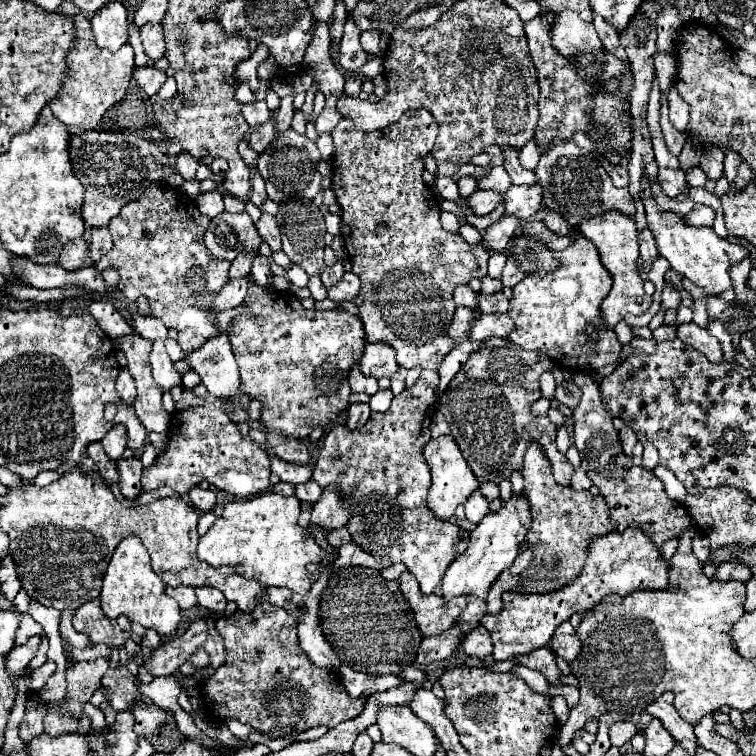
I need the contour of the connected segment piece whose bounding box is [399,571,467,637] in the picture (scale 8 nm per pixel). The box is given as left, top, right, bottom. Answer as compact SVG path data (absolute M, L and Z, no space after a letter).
M405 571L399 577L399 589L407 599L411 611L415 613L421 637L433 637L447 631L453 625L453 621L457 621L455 617L461 613L461 609L465 609L467 605L467 597L443 601L443 597L439 595L423 595L417 585L417 579L409 571Z

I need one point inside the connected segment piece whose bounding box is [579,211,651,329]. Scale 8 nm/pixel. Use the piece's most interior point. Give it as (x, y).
(615, 235)

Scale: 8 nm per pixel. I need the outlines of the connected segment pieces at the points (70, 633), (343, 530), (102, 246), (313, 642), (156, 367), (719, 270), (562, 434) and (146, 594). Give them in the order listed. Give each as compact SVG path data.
M65 609L65 611L61 613L61 625L59 625L61 637L63 637L69 645L73 645L73 647L91 647L91 645L89 645L89 639L87 639L83 633L77 633L77 631L73 629L71 619L73 619L73 611Z
M345 526L330 532L328 535L328 542L335 548L347 544L351 539L351 534Z
M93 227L91 229L91 243L89 243L89 251L91 251L91 259L99 261L101 255L105 255L111 249L111 233L107 227Z
M321 561L321 563L313 563L309 565L307 573L315 573L315 571L321 571L319 577L313 581L311 589L307 595L297 595L293 593L291 589L263 589L259 595L257 595L257 601L267 601L275 607L283 607L289 615L297 615L297 623L299 623L299 643L301 643L301 649L309 655L309 659L319 665L319 667L325 667L325 669L333 669L333 665L341 665L341 661L337 659L335 651L331 649L329 641L325 639L323 635L323 629L321 629L321 621L319 621L319 601L321 601L321 595L329 583L329 561Z
M161 341L153 343L153 351L151 351L151 367L153 367L153 379L157 381L157 385L161 385L165 391L181 385L181 375L175 371L173 361L169 359L165 345Z
M643 181L639 197L647 211L647 227L651 229L651 233L657 241L659 253L671 263L671 269L685 275L689 281L693 281L697 287L705 289L709 295L719 295L725 289L731 289L729 269L733 263L739 263L745 257L749 257L749 249L741 243L729 243L727 239L721 239L713 231L713 227L689 227L681 221L681 215L663 211L657 205L657 201L653 199L647 181Z
M562 426L557 430L556 444L561 453L566 453L572 444L567 428Z
M129 535L117 545L103 577L103 589L99 599L103 613L111 619L127 615L133 623L141 623L145 629L153 629L163 637L173 637L177 633L181 609L177 601L165 595L165 583L157 573L153 573L149 553L137 535Z

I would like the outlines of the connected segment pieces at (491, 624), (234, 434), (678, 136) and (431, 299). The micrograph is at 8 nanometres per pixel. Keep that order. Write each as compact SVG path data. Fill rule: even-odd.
M625 529L625 533L611 531L593 539L589 549L589 557L581 575L569 583L567 587L543 593L543 595L529 595L529 593L505 593L503 611L497 615L485 615L481 625L489 631L493 639L493 657L495 661L505 661L515 655L527 655L533 649L547 647L553 637L553 631L567 621L573 613L585 613L595 609L603 597L615 595L629 595L637 589L671 589L667 577L669 563L663 559L661 549L653 545L649 535L641 529Z
M203 385L195 387L193 393L201 399L195 407L189 407L181 413L175 413L173 419L171 419L171 425L169 425L169 443L167 443L167 453L163 457L157 457L155 463L143 471L143 489L151 491L151 489L159 489L159 487L171 487L175 489L179 495L185 495L191 487L199 485L201 481L207 481L209 485L217 487L217 489L223 489L235 497L241 497L241 499L249 499L249 497L255 497L255 495L261 495L269 489L269 475L271 475L271 469L269 469L269 457L265 453L263 447L255 445L251 439L245 439L237 425L229 419L227 415L227 409L231 409L233 405L235 407L243 407L245 399L241 401L225 401L225 399L217 399L213 397Z
M661 99L661 131L663 131L663 137L665 137L665 143L667 143L667 149L673 153L673 155L679 155L685 141L687 141L687 135L685 133L679 133L671 121L669 121L669 107L667 107L667 99Z
M417 109L417 111L407 111L401 115L399 121L391 123L389 127L385 129L379 129L379 131L373 131L373 133L361 133L357 129L353 129L353 121L345 121L341 119L337 123L337 127L331 131L331 137L335 141L335 157L333 157L333 177L331 177L331 187L335 191L335 197L337 197L337 203L341 205L341 235L343 235L343 241L345 241L345 249L349 253L349 261L353 265L353 273L361 279L361 289L359 289L359 295L353 299L353 303L357 305L359 309L359 317L363 321L363 327L365 327L365 339L369 343L377 343L377 341L385 341L389 343L395 351L397 351L397 363L411 369L411 367L423 367L423 369L431 369L431 371L437 371L441 361L445 359L445 355L453 349L455 341L447 335L447 327L449 327L449 321L453 319L453 313L455 313L455 303L453 303L453 289L459 285L459 283L469 283L471 279L475 277L481 277L481 275L487 275L487 259L489 259L489 253L485 251L483 245L469 245L461 235L449 235L443 231L441 223L439 223L439 201L435 199L433 191L429 189L429 185L425 185L421 173L423 173L423 157L427 153L433 151L433 145L435 145L435 137L437 137L437 121L435 117L425 111L425 109ZM435 243L443 243L443 253L435 253L431 247Z

